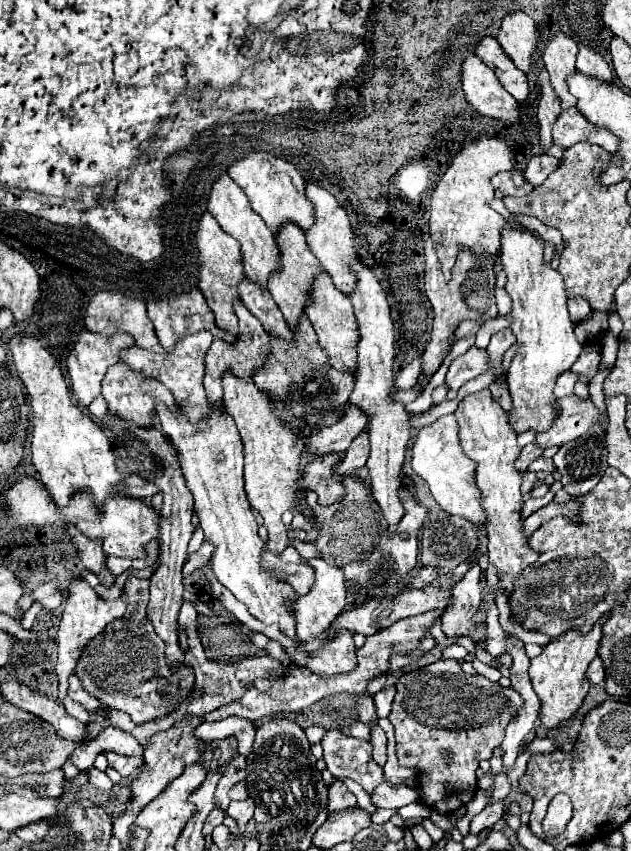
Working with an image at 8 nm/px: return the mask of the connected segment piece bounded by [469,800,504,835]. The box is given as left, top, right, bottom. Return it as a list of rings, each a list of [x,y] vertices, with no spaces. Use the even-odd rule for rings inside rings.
[[[499,800],[476,815],[470,822],[470,833],[477,835],[483,828],[492,828],[493,825],[502,817],[504,812],[504,801]]]

